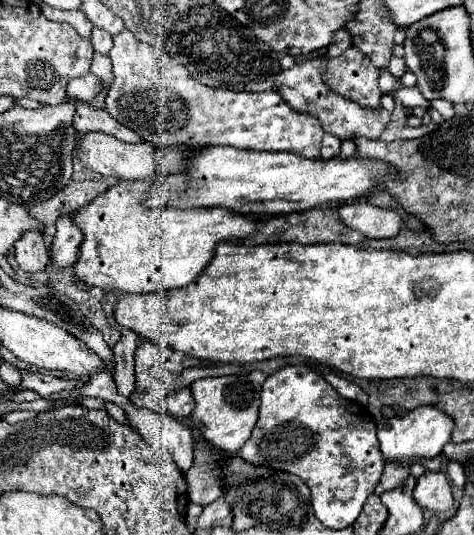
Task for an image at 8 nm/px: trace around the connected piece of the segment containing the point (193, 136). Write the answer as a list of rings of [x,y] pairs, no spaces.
[[[129,30],[113,36],[113,48],[109,52],[113,62],[113,84],[105,98],[105,110],[123,126],[137,132],[145,142],[151,144],[175,144],[175,142],[191,142],[191,144],[213,144],[213,146],[233,146],[245,150],[259,152],[293,152],[303,158],[319,158],[323,130],[317,118],[291,110],[277,92],[231,92],[231,90],[215,90],[209,88],[189,76],[189,70],[179,64],[173,56],[169,56],[161,48],[153,48],[145,42],[139,42]]]

